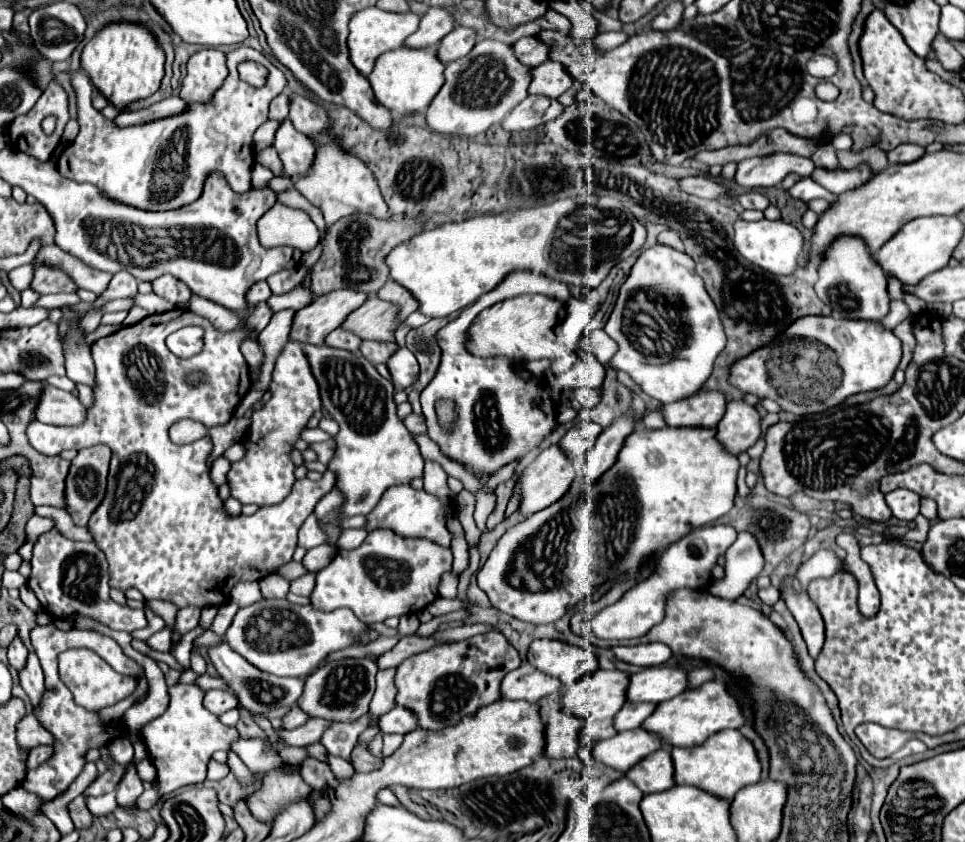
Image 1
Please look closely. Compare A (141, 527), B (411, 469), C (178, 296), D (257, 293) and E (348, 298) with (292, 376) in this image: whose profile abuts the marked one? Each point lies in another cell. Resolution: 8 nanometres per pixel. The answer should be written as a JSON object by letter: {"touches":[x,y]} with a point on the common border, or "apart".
{"A":{"touches":[283,497]},"B":{"touches":[312,375]},"C":"apart","D":"apart","E":{"touches":[295,340]}}

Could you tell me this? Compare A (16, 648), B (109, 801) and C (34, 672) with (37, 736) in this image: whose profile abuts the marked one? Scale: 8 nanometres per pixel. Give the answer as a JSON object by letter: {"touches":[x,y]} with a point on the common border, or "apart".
{"A":{"touches":[13,668]},"B":"apart","C":{"touches":[25,692]}}

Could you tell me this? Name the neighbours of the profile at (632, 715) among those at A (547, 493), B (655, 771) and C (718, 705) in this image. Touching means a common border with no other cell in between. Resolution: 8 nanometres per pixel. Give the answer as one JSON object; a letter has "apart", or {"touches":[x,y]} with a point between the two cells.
{"A":"apart","B":"apart","C":{"touches":[648,716]}}

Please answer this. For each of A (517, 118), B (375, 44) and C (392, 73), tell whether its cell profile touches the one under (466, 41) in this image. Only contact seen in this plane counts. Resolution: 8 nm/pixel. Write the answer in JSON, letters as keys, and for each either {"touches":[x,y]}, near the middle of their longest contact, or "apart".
{"A":"apart","B":"apart","C":{"touches":[438,58]}}

